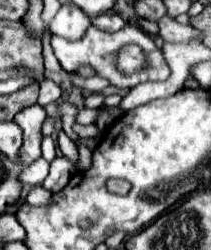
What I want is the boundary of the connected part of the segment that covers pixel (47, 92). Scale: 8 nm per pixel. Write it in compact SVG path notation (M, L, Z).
M45 78L43 82L41 82L41 92L39 92L39 106L47 106L47 104L51 104L51 102L57 102L61 98L61 88L53 82L53 80L49 80L49 78Z

